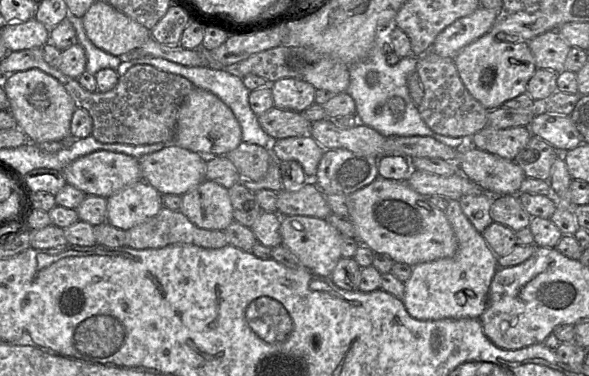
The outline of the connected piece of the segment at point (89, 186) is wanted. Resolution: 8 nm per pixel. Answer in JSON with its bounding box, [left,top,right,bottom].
[63,151,142,198]

